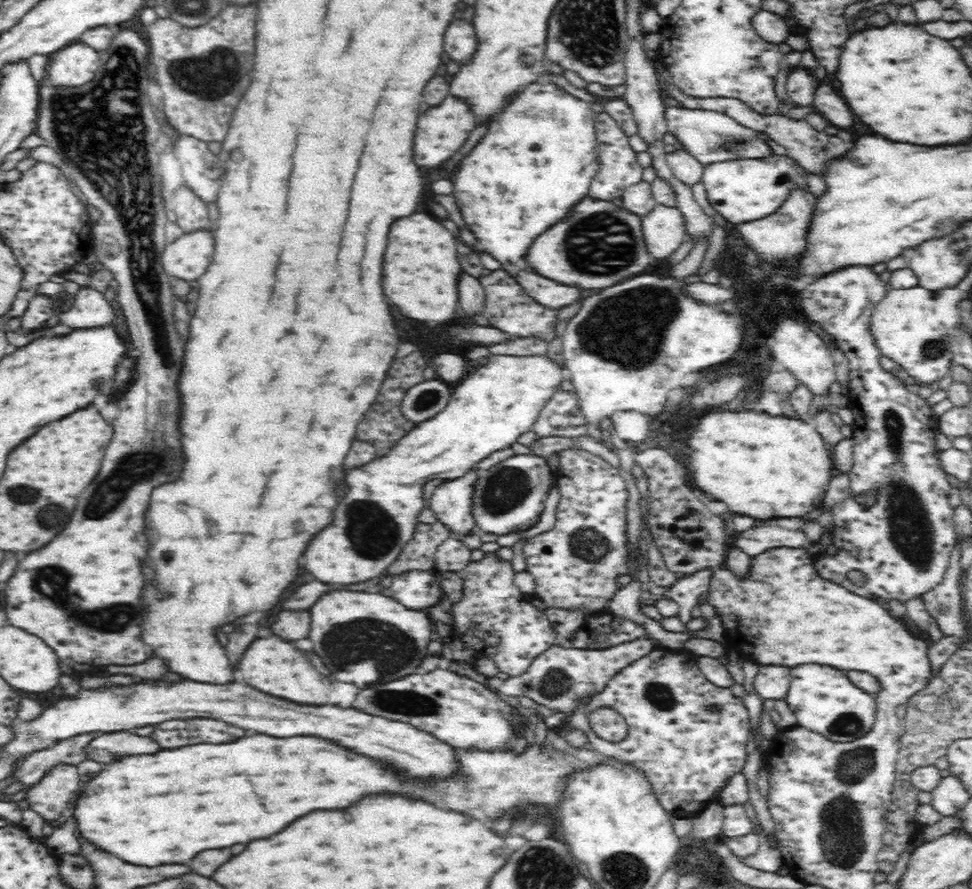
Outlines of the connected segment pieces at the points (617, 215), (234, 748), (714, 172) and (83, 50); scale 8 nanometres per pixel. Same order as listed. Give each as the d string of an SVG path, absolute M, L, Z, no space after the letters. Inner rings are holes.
M586 196L560 224L534 240L526 260L536 272L560 284L572 284L586 290L610 288L646 272L656 262L648 250L642 222L639 214L624 206Z
M258 734L236 740L236 744L196 744L154 756L124 756L114 760L82 786L82 796L74 802L72 818L76 820L78 836L98 850L134 866L156 868L184 864L202 850L270 838L296 818L314 810L346 808L338 804L348 804L360 794L376 790L396 790L396 780L392 780L380 764L368 764L360 760L360 756L344 752L344 748L324 744L324 740L304 736L296 740L276 740Z
M772 155L763 159L736 159L704 165L702 183L714 209L730 222L748 222L766 218L780 208L797 185L804 186L805 171L787 156Z
M77 41L50 56L46 66L49 83L78 87L94 80L100 68L99 51Z

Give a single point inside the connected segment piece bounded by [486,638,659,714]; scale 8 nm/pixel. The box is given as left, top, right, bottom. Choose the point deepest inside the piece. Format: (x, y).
(561, 676)

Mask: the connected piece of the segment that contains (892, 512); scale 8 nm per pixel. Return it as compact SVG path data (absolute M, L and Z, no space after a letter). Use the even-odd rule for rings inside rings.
M852 268L839 272L840 276L828 275L818 283L801 288L804 318L824 337L832 338L840 350L844 351L849 362L847 408L853 412L855 423L852 441L854 468L849 474L848 496L839 504L833 514L834 529L831 532L836 554L828 554L816 560L816 568L820 568L820 576L832 580L850 592L868 596L880 596L886 600L910 600L922 597L944 580L951 567L952 554L955 550L955 533L953 529L954 508L950 506L953 488L946 479L946 472L941 466L938 450L934 446L934 438L938 430L932 409L926 399L908 390L909 381L898 370L886 371L880 358L882 353L876 346L871 330L871 318L875 306L886 296L889 287L880 280L872 270ZM872 486L880 488L878 504L869 511L858 505L857 495L870 490ZM856 570L862 572L866 582L856 586L848 574Z

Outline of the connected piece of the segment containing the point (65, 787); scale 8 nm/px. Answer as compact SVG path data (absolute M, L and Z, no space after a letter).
M60 761L48 768L44 776L26 791L24 799L30 810L40 814L45 821L58 818L72 798L72 792L78 788L76 766Z

